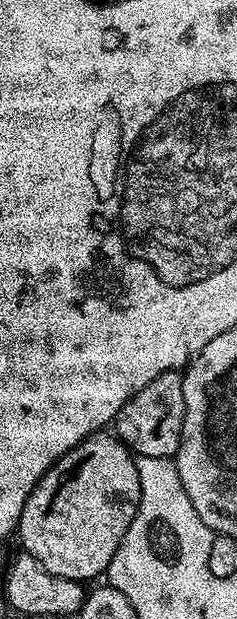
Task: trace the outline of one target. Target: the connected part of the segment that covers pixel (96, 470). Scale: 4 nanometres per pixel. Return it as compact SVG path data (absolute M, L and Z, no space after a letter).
M100 432L100 446L86 450L70 449L36 484L32 504L27 504L18 521L16 538L22 541L21 549L31 554L52 576L76 580L83 584L89 578L105 575L108 564L131 526L138 511L140 498L139 477L133 453L113 435Z

